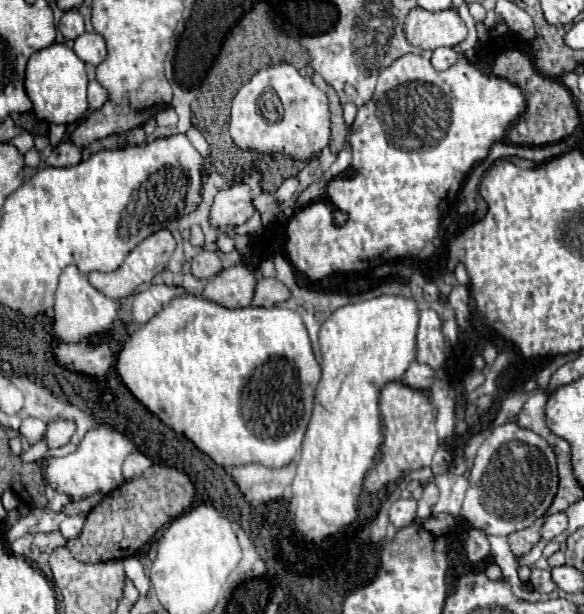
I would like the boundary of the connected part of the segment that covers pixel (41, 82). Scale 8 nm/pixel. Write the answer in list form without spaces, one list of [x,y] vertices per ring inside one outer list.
[[[52,44],[30,56],[24,78],[26,94],[34,104],[34,114],[40,120],[52,124],[72,124],[80,120],[88,110],[86,86],[88,78],[84,72],[84,62],[66,44]]]

